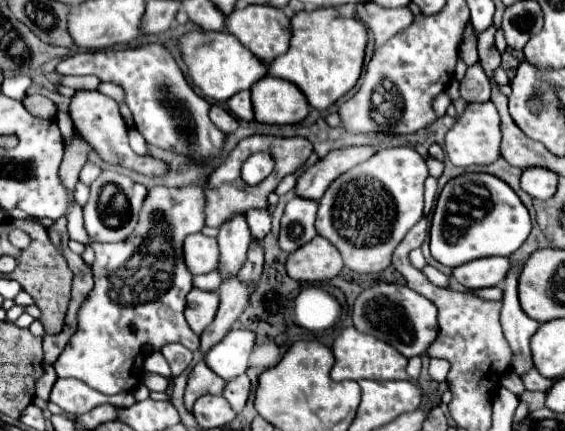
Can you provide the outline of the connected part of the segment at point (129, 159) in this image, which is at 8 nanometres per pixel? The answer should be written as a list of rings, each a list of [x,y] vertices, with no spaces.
[[[77,91],[71,97],[69,115],[73,119],[77,133],[93,147],[93,151],[99,155],[101,161],[105,161],[109,165],[121,165],[121,167],[131,169],[145,177],[161,177],[161,175],[169,173],[169,163],[155,159],[155,157],[141,157],[141,155],[133,153],[133,149],[129,147],[129,139],[127,139],[129,129],[119,113],[119,105],[111,97],[107,97],[99,91]]]

